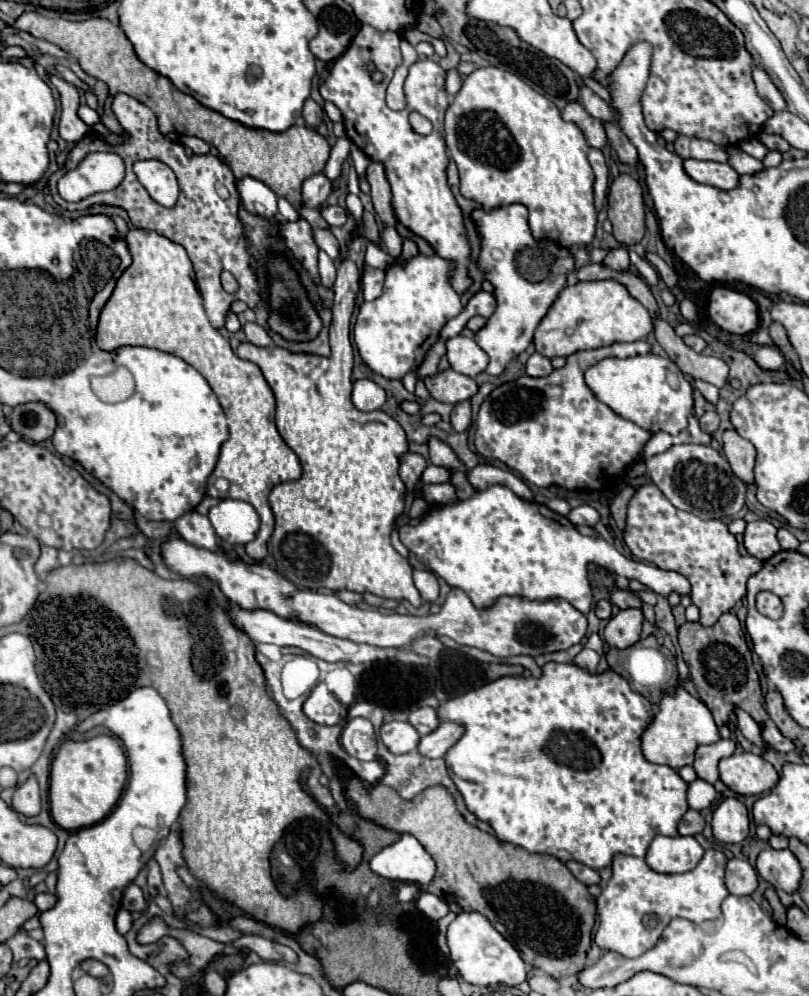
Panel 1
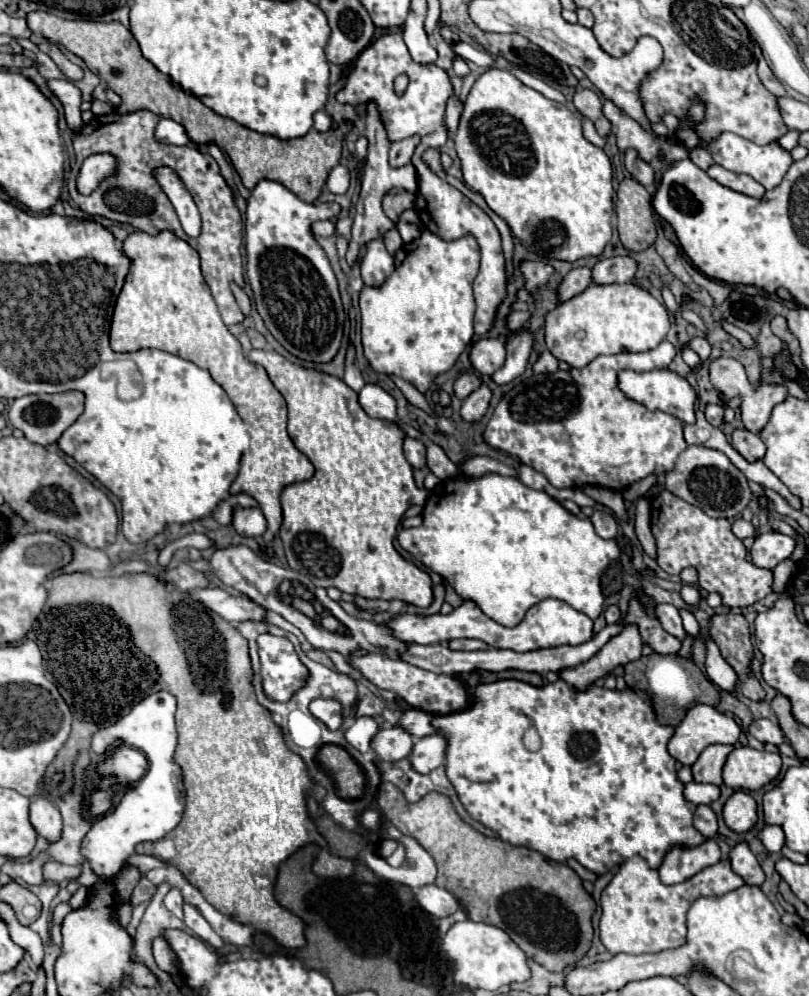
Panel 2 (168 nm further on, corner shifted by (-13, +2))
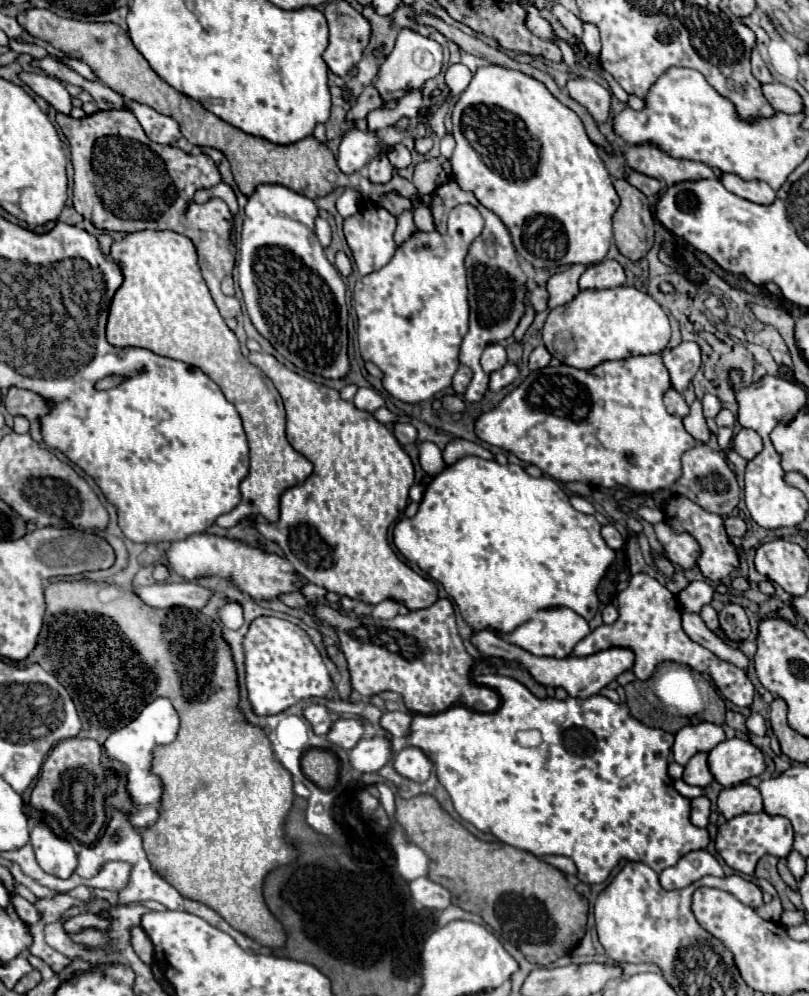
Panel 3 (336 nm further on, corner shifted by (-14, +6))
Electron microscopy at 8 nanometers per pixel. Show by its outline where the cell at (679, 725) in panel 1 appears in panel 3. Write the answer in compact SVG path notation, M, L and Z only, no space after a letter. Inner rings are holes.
M714 723L686 725L674 737L674 745L672 745L674 761L680 765L686 765L692 755L708 753L724 739L726 735L720 725L714 725Z

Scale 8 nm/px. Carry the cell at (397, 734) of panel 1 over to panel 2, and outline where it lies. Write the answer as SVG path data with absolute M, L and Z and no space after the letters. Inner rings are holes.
M395 725L389 729L381 729L373 739L373 751L383 761L399 761L409 757L411 745L415 745L413 735L407 733L403 727Z

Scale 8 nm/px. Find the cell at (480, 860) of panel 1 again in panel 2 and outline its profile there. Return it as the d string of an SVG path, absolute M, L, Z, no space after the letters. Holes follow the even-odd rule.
M383 783L377 803L379 811L391 821L391 825L395 825L403 835L415 837L433 855L439 869L435 885L451 891L459 903L465 905L469 919L503 929L527 953L527 957L535 959L549 971L565 971L569 965L577 965L587 955L593 941L591 917L595 913L595 899L583 889L579 875L571 867L565 863L553 863L533 849L513 847L511 843L475 831L457 815L451 799L435 791L409 805L399 787Z

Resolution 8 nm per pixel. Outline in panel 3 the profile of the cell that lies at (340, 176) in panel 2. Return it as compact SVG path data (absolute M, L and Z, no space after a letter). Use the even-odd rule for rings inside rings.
M352 125L340 141L336 161L344 173L354 173L366 167L380 153L382 153L382 143L376 131Z

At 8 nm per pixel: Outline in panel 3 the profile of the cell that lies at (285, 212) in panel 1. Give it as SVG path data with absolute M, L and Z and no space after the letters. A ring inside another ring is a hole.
M322 217L316 219L316 235L318 235L320 245L326 249L326 247L330 245L330 225L328 225L328 221L322 219Z

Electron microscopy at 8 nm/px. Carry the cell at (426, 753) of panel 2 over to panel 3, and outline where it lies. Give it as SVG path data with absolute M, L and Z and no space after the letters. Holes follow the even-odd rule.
M404 747L392 761L392 767L396 773L400 773L406 779L412 779L416 783L424 783L430 777L432 761L424 757L424 753L416 747Z

